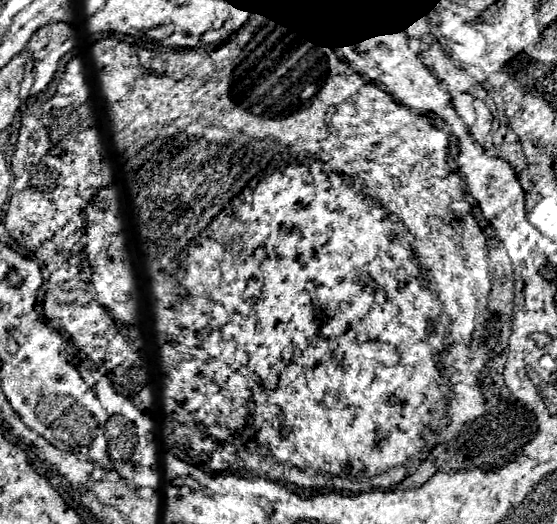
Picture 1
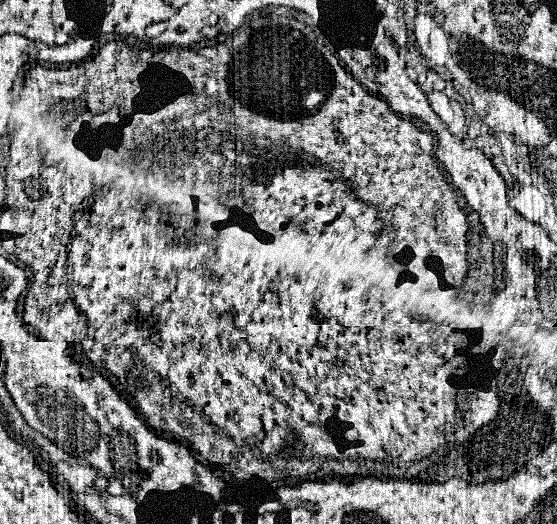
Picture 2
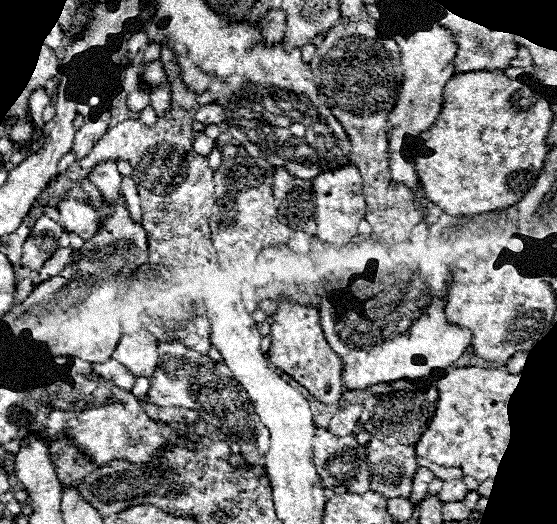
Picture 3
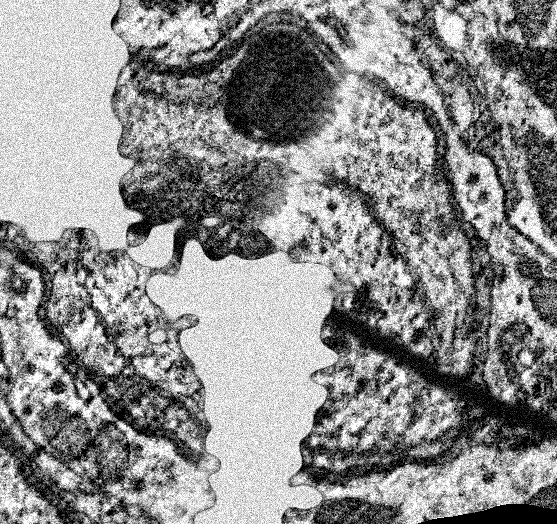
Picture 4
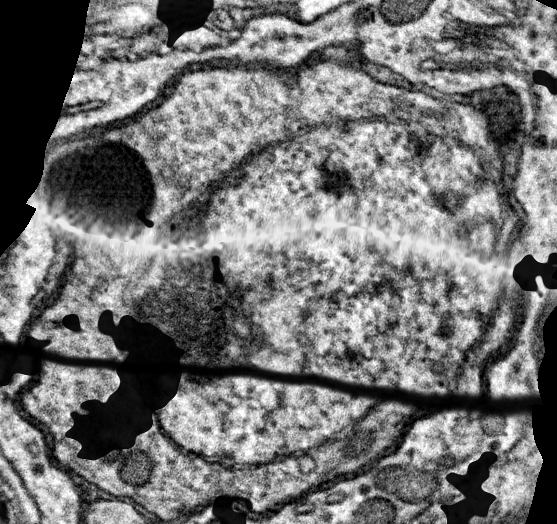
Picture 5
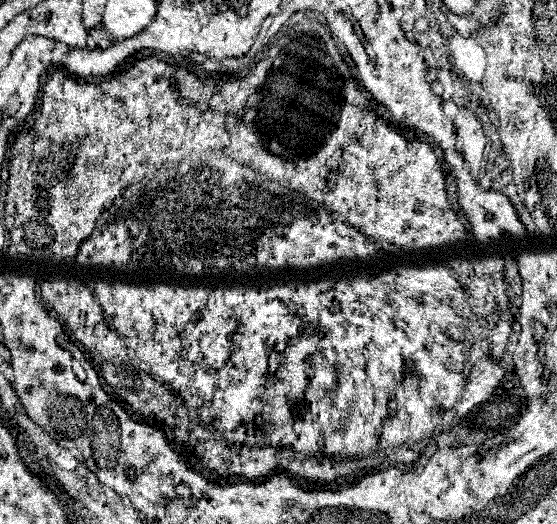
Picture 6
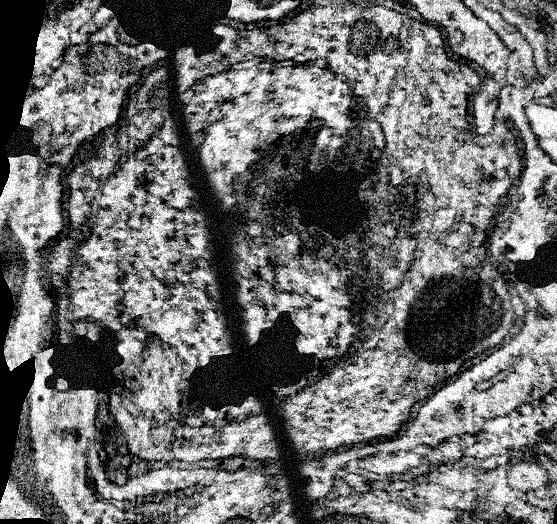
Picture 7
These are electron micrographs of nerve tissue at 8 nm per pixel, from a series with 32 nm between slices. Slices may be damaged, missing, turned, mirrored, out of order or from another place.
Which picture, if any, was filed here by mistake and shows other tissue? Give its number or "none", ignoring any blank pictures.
3

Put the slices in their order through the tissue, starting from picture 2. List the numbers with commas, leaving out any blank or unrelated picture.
2, 1, 4, 6, 5, 7

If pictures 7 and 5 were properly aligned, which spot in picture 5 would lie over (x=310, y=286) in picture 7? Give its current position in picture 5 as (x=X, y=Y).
(x=248, y=262)

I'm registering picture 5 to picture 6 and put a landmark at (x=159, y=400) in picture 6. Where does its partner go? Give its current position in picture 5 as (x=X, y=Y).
(x=385, y=416)

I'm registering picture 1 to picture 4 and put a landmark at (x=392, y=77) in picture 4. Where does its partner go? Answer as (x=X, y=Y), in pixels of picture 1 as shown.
(x=394, y=83)

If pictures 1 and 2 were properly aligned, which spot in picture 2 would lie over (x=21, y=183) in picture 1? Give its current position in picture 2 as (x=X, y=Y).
(x=16, y=194)

